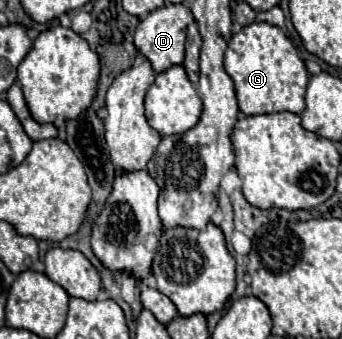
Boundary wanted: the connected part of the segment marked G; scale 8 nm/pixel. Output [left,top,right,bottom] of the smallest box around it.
[224,21,308,115]

